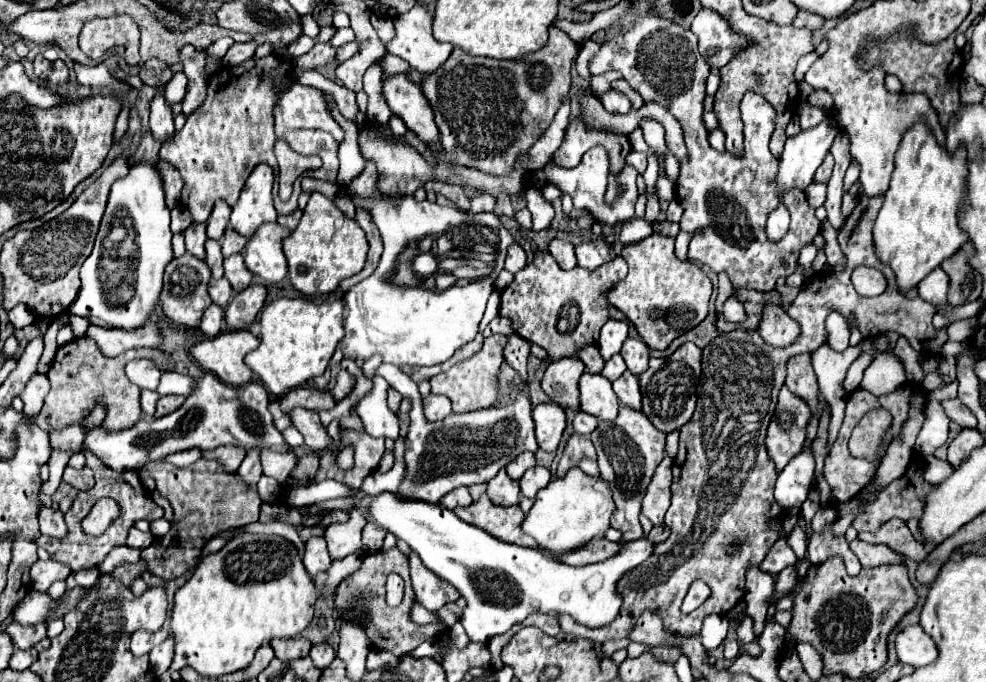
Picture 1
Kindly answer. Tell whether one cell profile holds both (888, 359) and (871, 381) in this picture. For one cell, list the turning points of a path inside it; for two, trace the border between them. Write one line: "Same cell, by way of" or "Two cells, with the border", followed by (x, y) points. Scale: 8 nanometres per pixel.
Same cell, by way of (881, 370)

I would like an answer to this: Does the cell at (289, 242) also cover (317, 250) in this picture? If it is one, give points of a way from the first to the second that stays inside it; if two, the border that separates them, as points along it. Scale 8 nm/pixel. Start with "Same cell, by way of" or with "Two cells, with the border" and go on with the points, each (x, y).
Same cell, by way of (300, 247)

